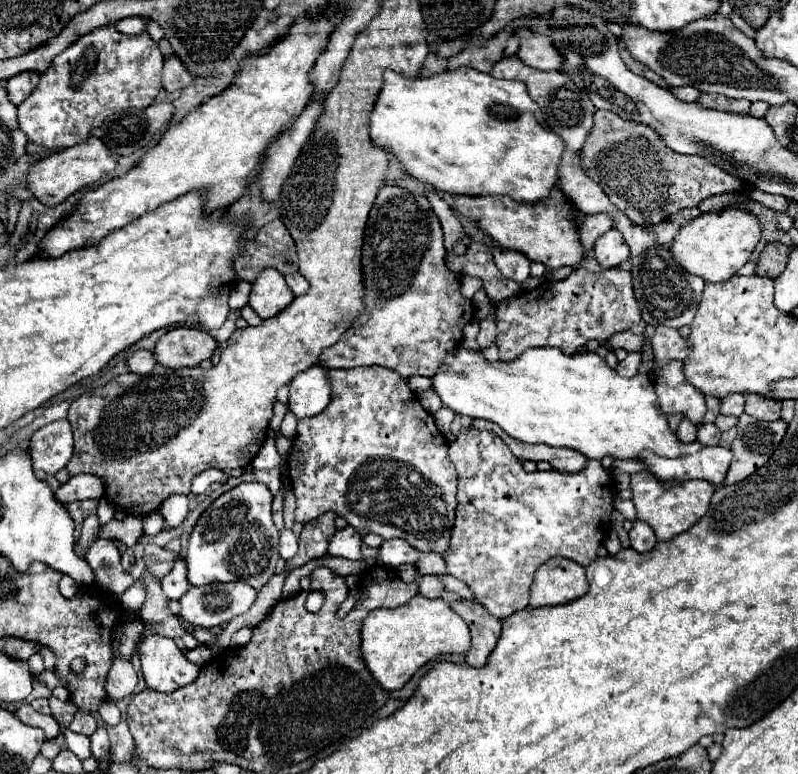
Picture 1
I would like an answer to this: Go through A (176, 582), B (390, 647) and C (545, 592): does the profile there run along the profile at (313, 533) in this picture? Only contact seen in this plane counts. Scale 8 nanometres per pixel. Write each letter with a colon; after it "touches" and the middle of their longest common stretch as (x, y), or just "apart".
A: apart
B: apart
C: apart

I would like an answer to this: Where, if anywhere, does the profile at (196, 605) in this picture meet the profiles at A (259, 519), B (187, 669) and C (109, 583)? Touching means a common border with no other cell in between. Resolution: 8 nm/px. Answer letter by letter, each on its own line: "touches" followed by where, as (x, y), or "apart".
A: touches (227, 582)
B: apart
C: apart

